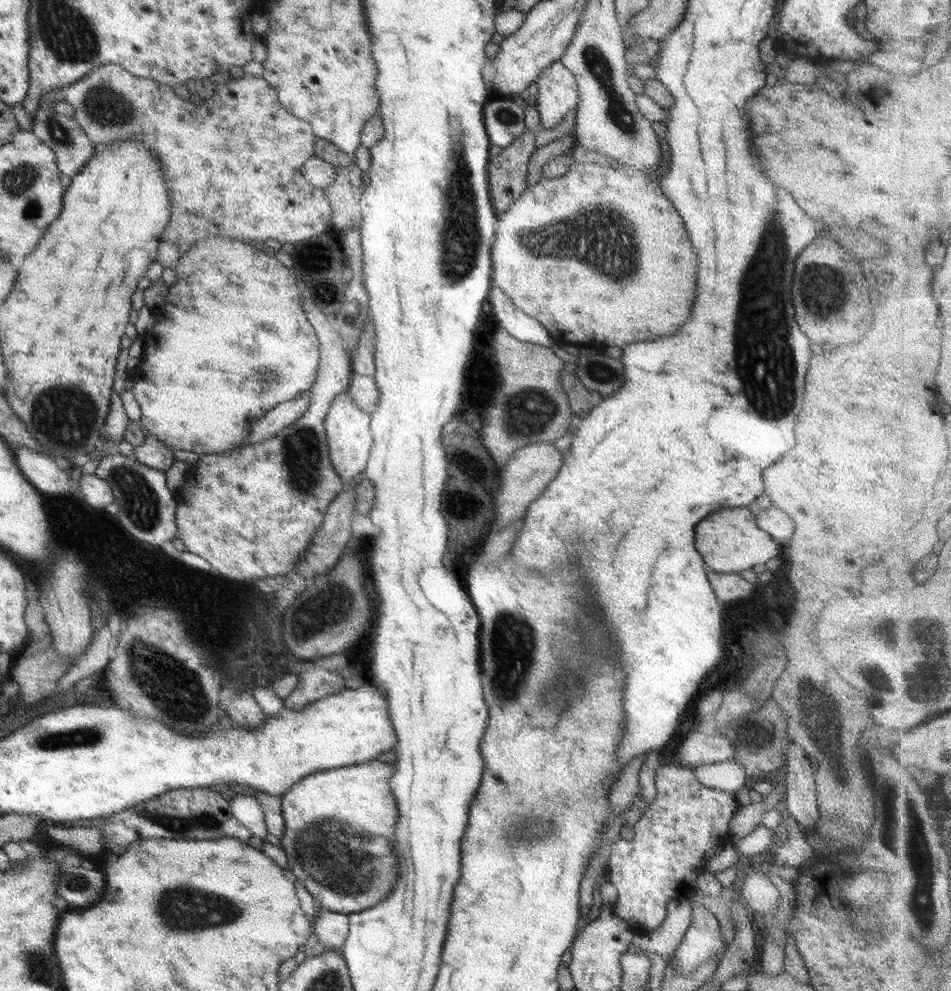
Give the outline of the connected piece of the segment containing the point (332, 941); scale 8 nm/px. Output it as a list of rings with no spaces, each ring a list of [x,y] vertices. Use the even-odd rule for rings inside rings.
[[[322,909],[312,924],[312,933],[325,951],[339,950],[347,937],[348,915]]]

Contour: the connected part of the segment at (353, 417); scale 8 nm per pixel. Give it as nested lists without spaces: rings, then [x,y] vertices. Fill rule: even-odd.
[[[347,392],[336,394],[331,406],[327,409],[323,426],[326,432],[331,466],[343,481],[350,481],[366,468],[369,450],[372,447],[369,423],[370,415],[359,410]]]

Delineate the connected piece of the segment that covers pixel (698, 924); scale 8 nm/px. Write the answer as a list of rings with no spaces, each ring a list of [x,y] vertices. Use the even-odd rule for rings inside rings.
[[[690,905],[689,927],[670,956],[676,974],[690,974],[702,962],[722,954],[725,947],[719,921],[702,906]]]

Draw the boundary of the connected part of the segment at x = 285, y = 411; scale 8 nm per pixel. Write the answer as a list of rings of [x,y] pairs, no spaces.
[[[310,388],[300,392],[289,402],[281,402],[279,405],[273,406],[261,417],[261,420],[256,420],[250,426],[249,436],[244,440],[243,445],[263,442],[301,418],[309,407],[309,397]]]

